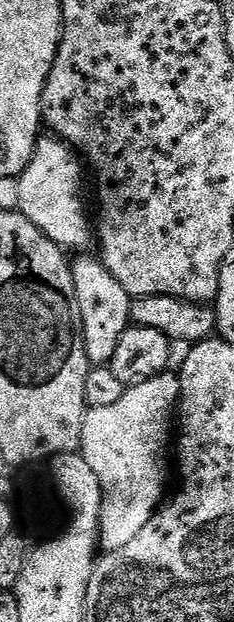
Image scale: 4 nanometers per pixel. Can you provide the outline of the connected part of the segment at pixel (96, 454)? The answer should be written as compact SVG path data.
M158 374L130 384L121 401L106 409L90 409L84 414L79 445L87 468L103 490L97 543L104 552L129 545L155 516L164 498L167 434L170 431L172 434L173 412L179 402L179 376L169 374Z

